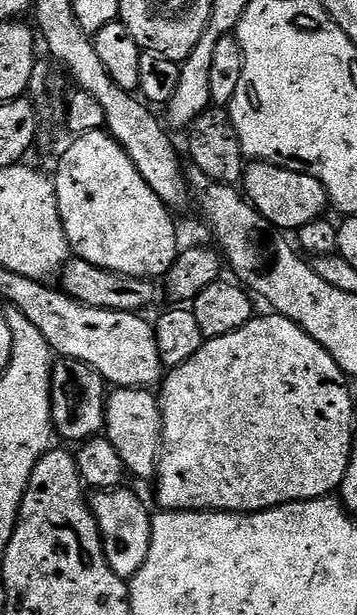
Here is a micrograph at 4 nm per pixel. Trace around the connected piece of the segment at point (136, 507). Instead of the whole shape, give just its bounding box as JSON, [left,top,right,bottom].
[88,485,152,581]

